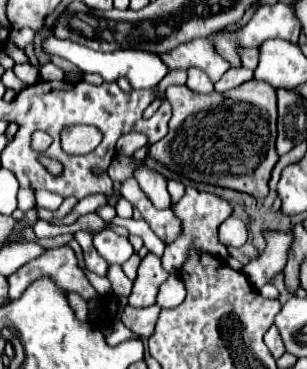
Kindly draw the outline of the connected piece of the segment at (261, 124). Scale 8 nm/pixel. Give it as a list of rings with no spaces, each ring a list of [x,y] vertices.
[[[250,79],[226,93],[198,95],[186,85],[172,85],[166,89],[166,99],[172,105],[170,131],[164,139],[150,147],[150,155],[168,165],[176,173],[192,181],[204,181],[220,187],[230,187],[252,197],[268,195],[270,173],[278,161],[274,141],[276,141],[276,89],[264,81]]]

